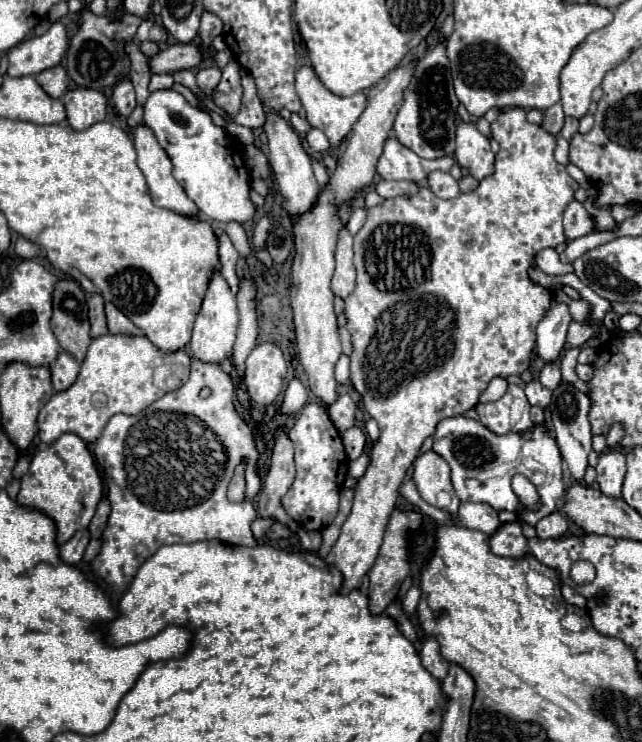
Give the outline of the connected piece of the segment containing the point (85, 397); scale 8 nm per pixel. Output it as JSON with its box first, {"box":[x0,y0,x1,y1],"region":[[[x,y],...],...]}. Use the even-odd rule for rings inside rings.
{"box":[40,333,192,445],"region":[[[106,333],[96,337],[86,353],[76,383],[66,391],[54,393],[52,399],[40,409],[40,441],[52,445],[62,433],[76,433],[88,443],[96,441],[112,415],[138,415],[156,399],[182,387],[188,381],[190,361],[192,357],[184,349],[164,353],[144,335]]]}

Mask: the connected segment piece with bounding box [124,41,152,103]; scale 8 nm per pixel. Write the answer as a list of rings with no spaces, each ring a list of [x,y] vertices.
[[[128,41],[124,47],[124,53],[130,59],[130,81],[136,89],[136,99],[138,103],[144,103],[150,95],[148,91],[148,83],[150,83],[150,59],[140,51],[136,41]]]

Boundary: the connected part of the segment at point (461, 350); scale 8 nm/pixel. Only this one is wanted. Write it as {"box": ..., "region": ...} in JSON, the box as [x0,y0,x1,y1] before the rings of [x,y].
{"box":[326,107,578,593],"region":[[[520,107],[504,109],[500,113],[500,117],[496,119],[496,127],[492,123],[492,139],[496,139],[500,143],[500,151],[496,153],[496,171],[488,179],[480,181],[478,189],[474,189],[470,193],[460,193],[456,199],[446,199],[446,201],[438,199],[428,187],[422,187],[420,193],[412,197],[412,199],[418,199],[418,201],[408,201],[404,197],[386,199],[384,203],[368,209],[368,219],[366,219],[364,227],[354,235],[354,267],[356,267],[358,277],[356,277],[356,289],[346,299],[346,307],[344,307],[346,317],[348,317],[348,325],[346,327],[352,333],[352,347],[354,347],[352,355],[350,355],[350,377],[352,377],[352,385],[360,393],[362,409],[372,419],[378,421],[380,439],[370,449],[370,463],[368,463],[366,473],[362,475],[362,479],[356,485],[352,511],[350,511],[346,523],[342,525],[342,531],[340,531],[340,537],[338,537],[336,545],[332,547],[332,551],[326,557],[326,563],[336,565],[344,575],[344,583],[346,585],[342,587],[342,593],[348,593],[350,589],[360,587],[362,577],[376,563],[388,517],[390,517],[390,513],[392,513],[392,509],[396,505],[396,499],[398,499],[398,489],[400,489],[400,485],[402,485],[402,481],[406,477],[406,471],[416,461],[424,439],[434,433],[436,425],[442,419],[454,417],[454,415],[462,415],[468,409],[472,409],[478,403],[478,397],[482,395],[482,391],[488,387],[488,383],[494,377],[522,375],[530,367],[532,349],[536,345],[536,327],[538,327],[540,319],[548,313],[548,309],[552,307],[552,293],[546,287],[534,283],[528,277],[528,269],[532,267],[534,257],[536,257],[536,253],[540,249],[558,247],[560,243],[566,243],[566,235],[564,235],[564,227],[562,227],[562,211],[564,211],[566,203],[572,201],[574,191],[578,189],[578,183],[568,175],[564,165],[556,163],[556,159],[552,155],[554,147],[556,147],[556,137],[550,135],[544,127],[528,123],[524,109],[520,109]]]}

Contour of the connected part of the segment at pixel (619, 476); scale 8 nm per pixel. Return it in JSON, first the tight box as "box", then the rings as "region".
{"box":[596,447,626,497],"region":[[[620,447],[616,449],[606,449],[596,465],[596,483],[598,489],[604,495],[610,497],[620,497],[622,493],[622,481],[626,475],[626,455]]]}

